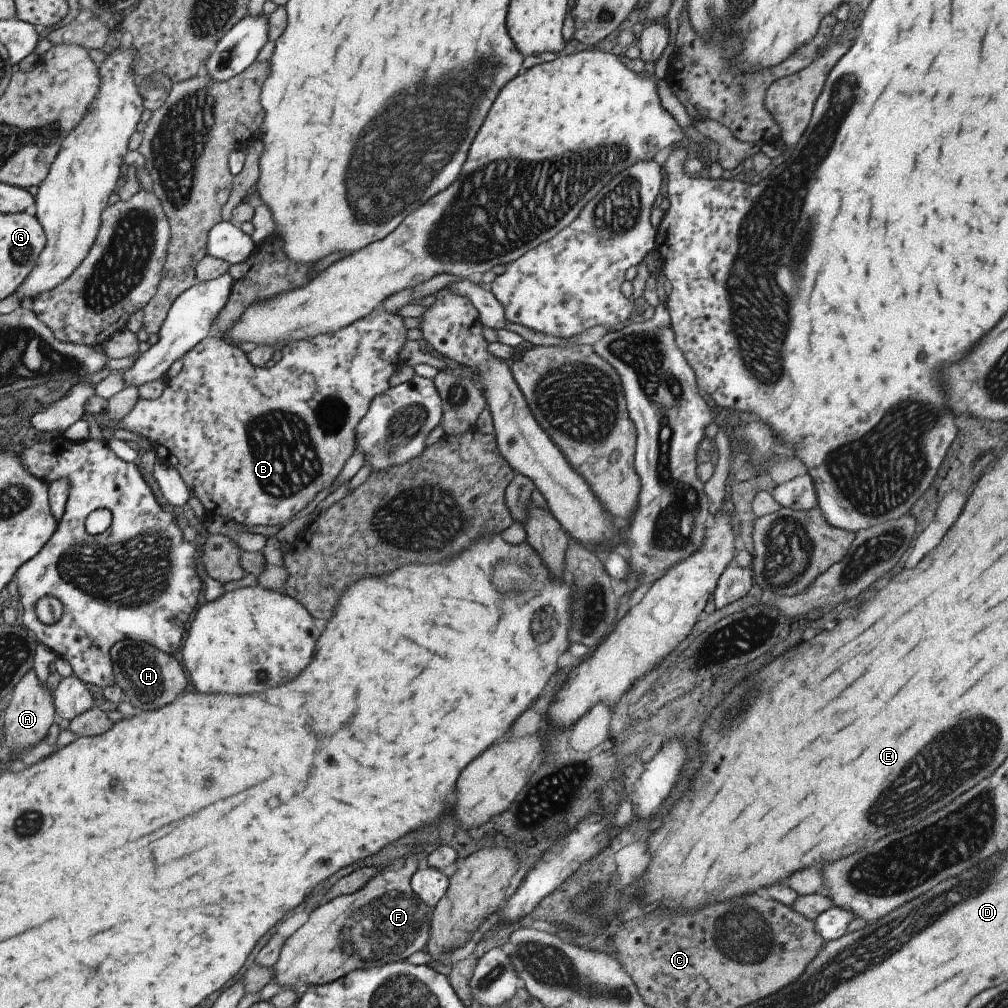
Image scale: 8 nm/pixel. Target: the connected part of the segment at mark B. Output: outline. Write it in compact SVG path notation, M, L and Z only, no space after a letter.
M378 306L368 316L340 330L319 334L319 336L305 340L297 340L297 342L287 341L285 346L279 349L281 360L269 368L252 366L247 360L244 350L229 346L219 338L207 336L183 356L181 370L173 378L165 379L159 398L139 399L131 411L123 414L123 418L119 418L119 420L111 420L111 418L107 418L105 412L102 412L102 421L105 424L96 426L100 428L103 441L106 441L107 438L115 438L113 430L118 429L138 433L147 438L151 449L155 452L156 460L163 462L165 466L175 468L181 480L185 482L185 486L199 500L209 519L225 518L225 520L233 520L233 522L247 527L281 524L305 508L318 492L329 487L337 478L337 474L343 470L345 462L356 452L355 428L357 428L359 420L362 420L363 416L367 414L371 400L377 394L383 394L388 390L389 377L397 371L397 367L402 366L401 360L397 358L397 352L407 342L406 333L409 330L404 327L403 319L403 317Z

